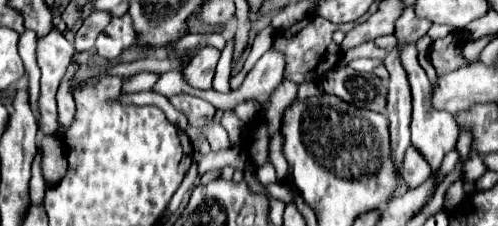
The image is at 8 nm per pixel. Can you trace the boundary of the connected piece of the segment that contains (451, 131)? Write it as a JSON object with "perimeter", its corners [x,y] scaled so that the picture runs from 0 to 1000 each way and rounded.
{"perimeter":[[[813,199],[813,217],[805,217],[805,270],[813,270],[813,314],[821,323],[821,376],[825,376],[825,412],[829,412],[829,535],[825,535],[825,633],[853,686],[853,704],[861,712],[861,730],[869,748],[878,748],[890,712],[890,695],[914,659],[918,633],[918,588],[922,588],[922,553],[914,509],[898,500],[898,491],[882,491],[865,465],[865,367],[849,314],[849,296],[837,270],[837,208],[833,199]]]}

